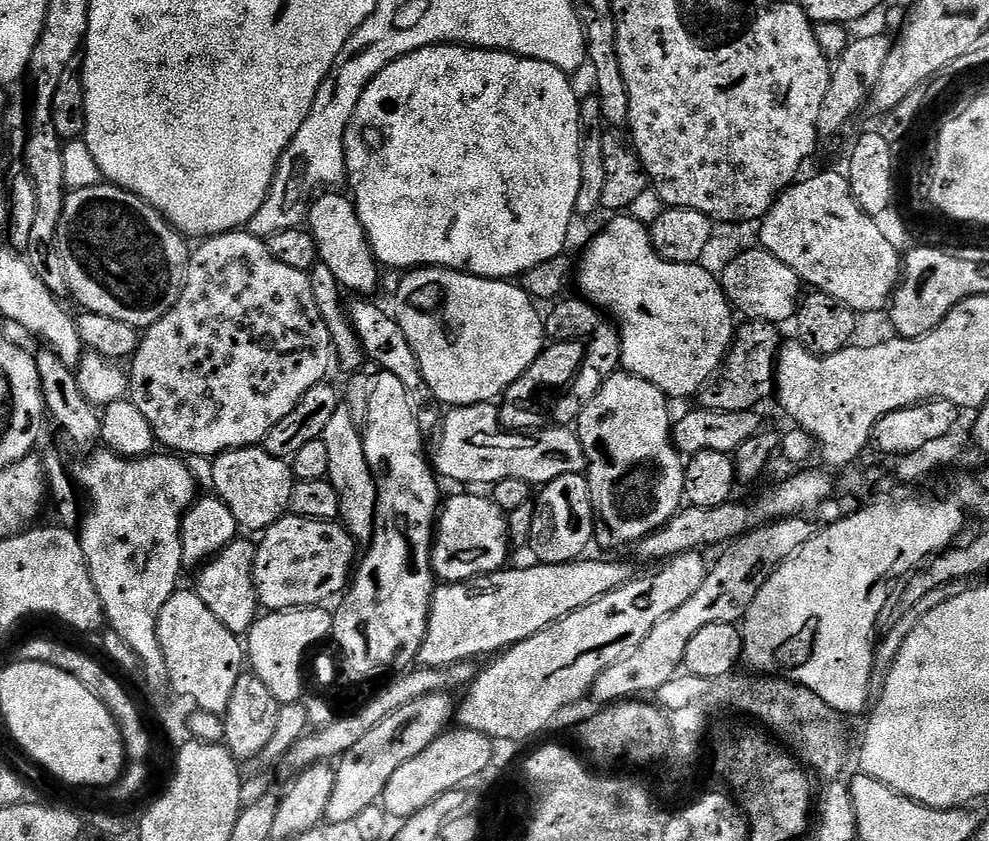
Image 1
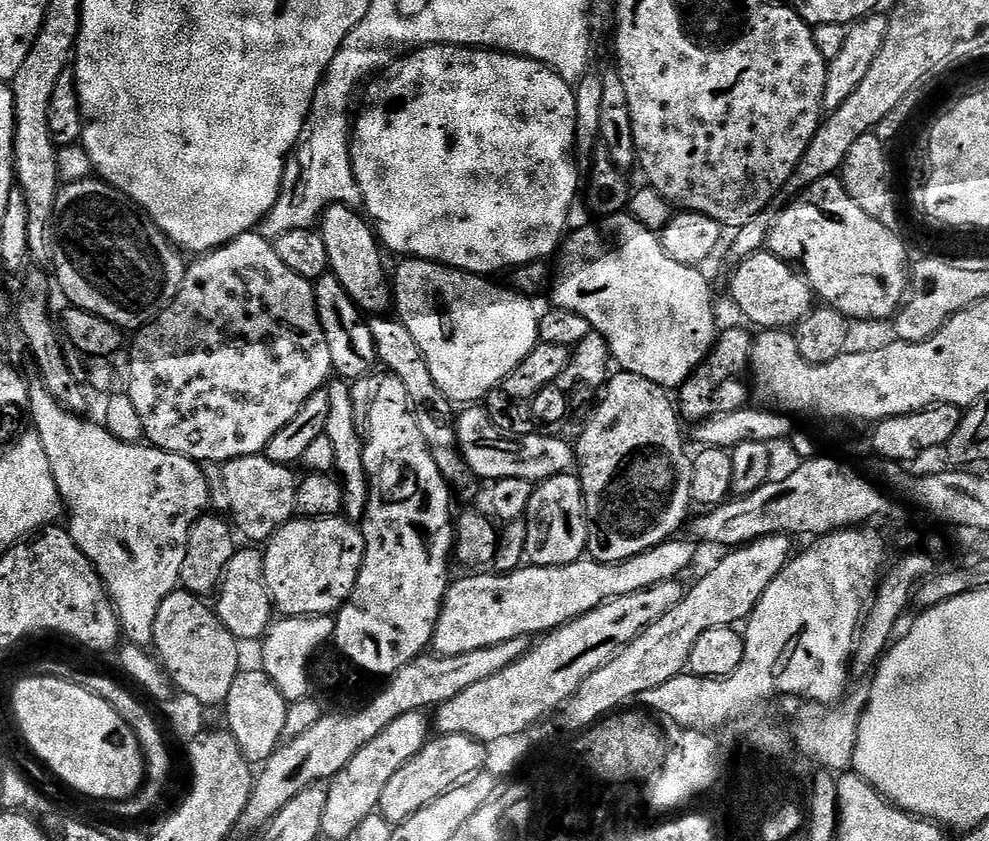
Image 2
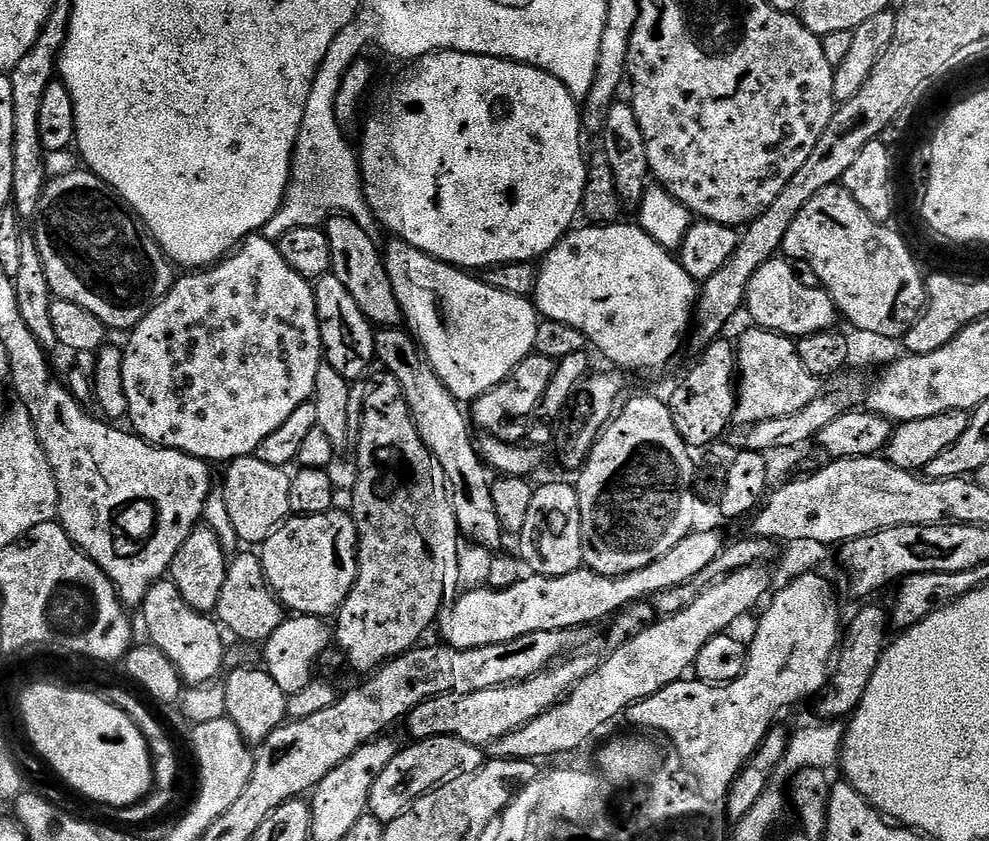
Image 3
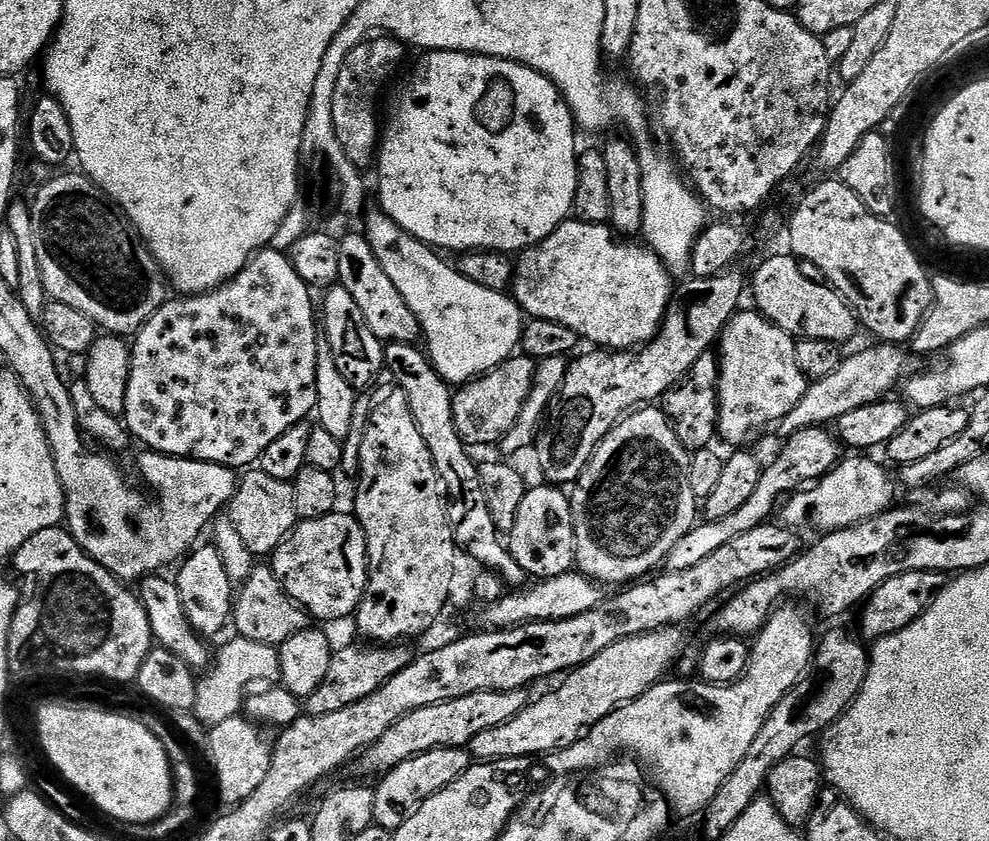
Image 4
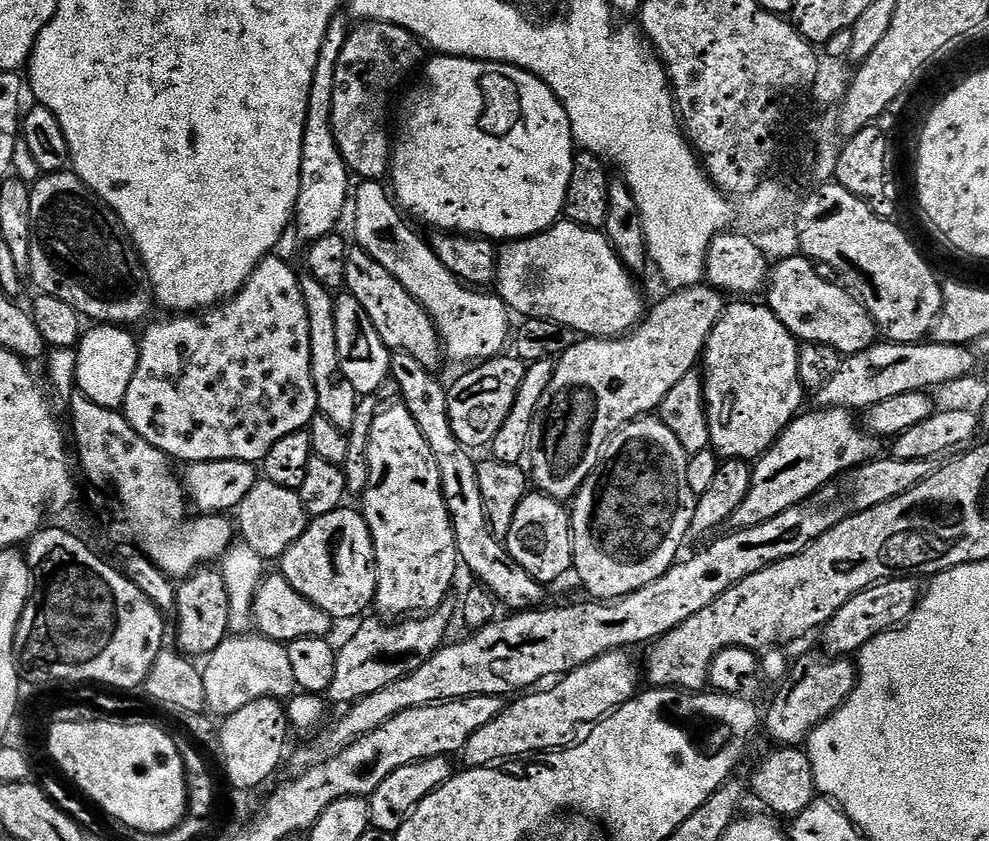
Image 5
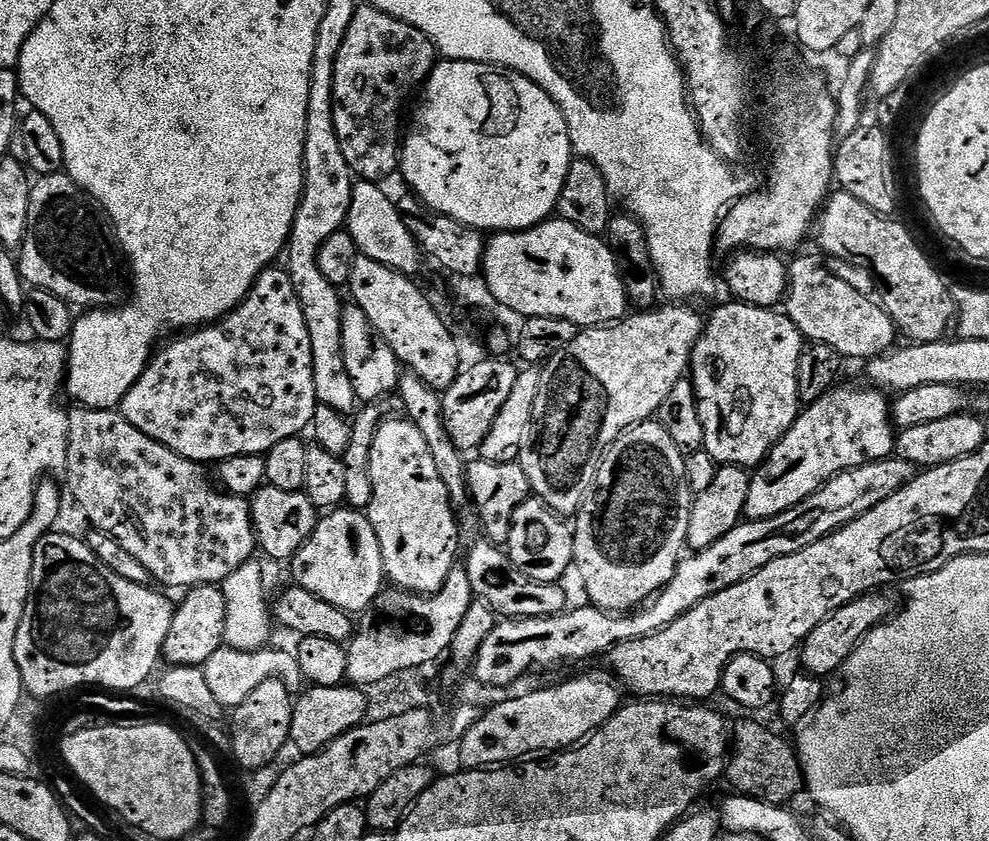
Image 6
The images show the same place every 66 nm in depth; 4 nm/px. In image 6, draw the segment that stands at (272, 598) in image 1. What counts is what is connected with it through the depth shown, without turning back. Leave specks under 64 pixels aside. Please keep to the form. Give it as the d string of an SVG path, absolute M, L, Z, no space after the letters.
M341 506L316 521L310 538L290 561L295 587L310 590L322 602L338 606L349 614L367 613L375 605L380 593L385 591L386 577L382 562L382 546L378 546L378 534L370 526L363 511Z

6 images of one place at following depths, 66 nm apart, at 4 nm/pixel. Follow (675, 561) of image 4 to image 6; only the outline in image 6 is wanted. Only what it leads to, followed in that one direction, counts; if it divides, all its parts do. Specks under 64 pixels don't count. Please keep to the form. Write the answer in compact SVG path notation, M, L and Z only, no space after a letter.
M875 386L868 388L833 387L822 398L807 405L797 416L790 431L775 444L768 453L768 459L759 465L750 476L750 494L746 494L744 516L748 520L765 520L774 518L810 498L830 478L839 472L869 464L875 460L889 459L896 450L897 429L894 427L890 400L881 389Z

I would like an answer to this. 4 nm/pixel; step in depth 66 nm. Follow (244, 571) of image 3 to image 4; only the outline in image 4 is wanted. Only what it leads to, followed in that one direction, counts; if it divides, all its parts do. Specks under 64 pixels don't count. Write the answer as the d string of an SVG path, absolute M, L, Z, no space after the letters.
M256 566L235 593L231 623L234 628L236 624L236 632L241 637L279 646L294 638L294 634L305 632L310 626L310 617L301 604L292 600L290 594L286 594L279 578L272 573L271 567Z

